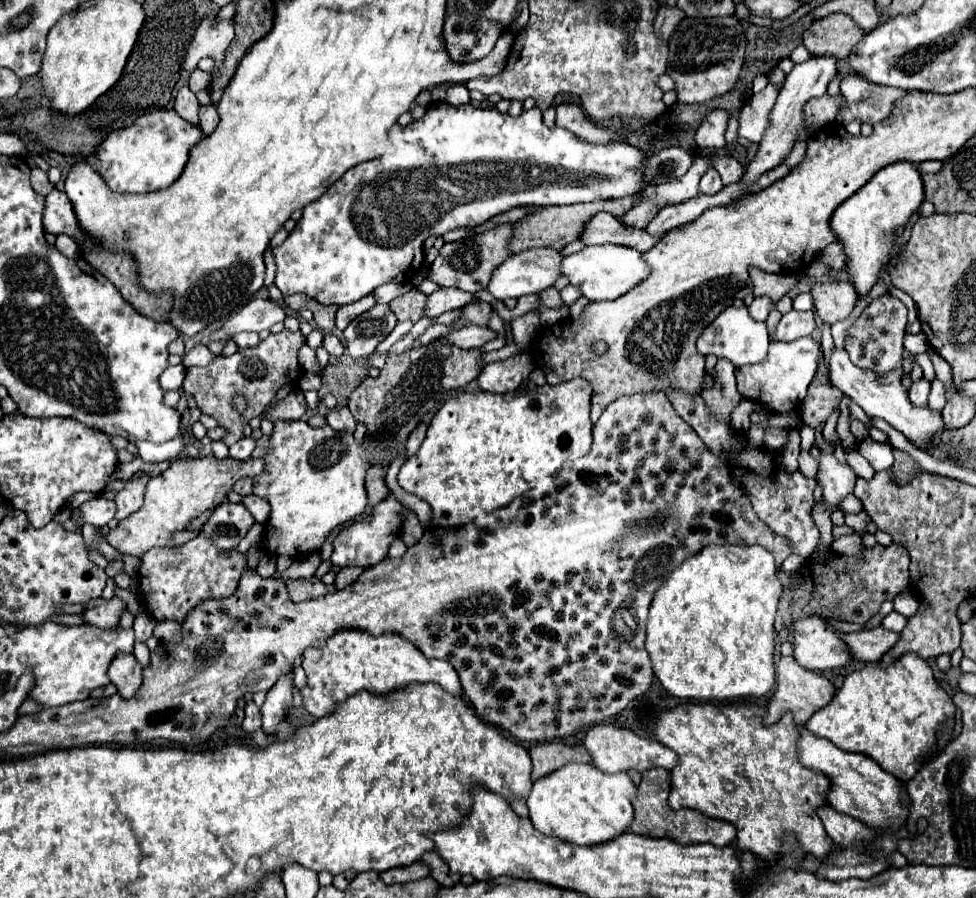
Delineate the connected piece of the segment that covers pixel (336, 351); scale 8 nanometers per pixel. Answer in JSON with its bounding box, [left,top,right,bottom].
[322,332,344,356]

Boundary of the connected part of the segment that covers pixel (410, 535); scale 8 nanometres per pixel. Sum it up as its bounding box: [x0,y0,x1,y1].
[400,510,424,546]

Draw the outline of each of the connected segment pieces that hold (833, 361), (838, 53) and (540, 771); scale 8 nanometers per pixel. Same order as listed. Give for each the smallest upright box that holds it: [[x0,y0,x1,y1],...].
[[830,348,948,454],[804,12,864,58],[530,742,590,780]]

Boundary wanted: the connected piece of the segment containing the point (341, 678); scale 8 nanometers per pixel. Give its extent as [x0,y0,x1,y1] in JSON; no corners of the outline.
[300,628,462,718]

